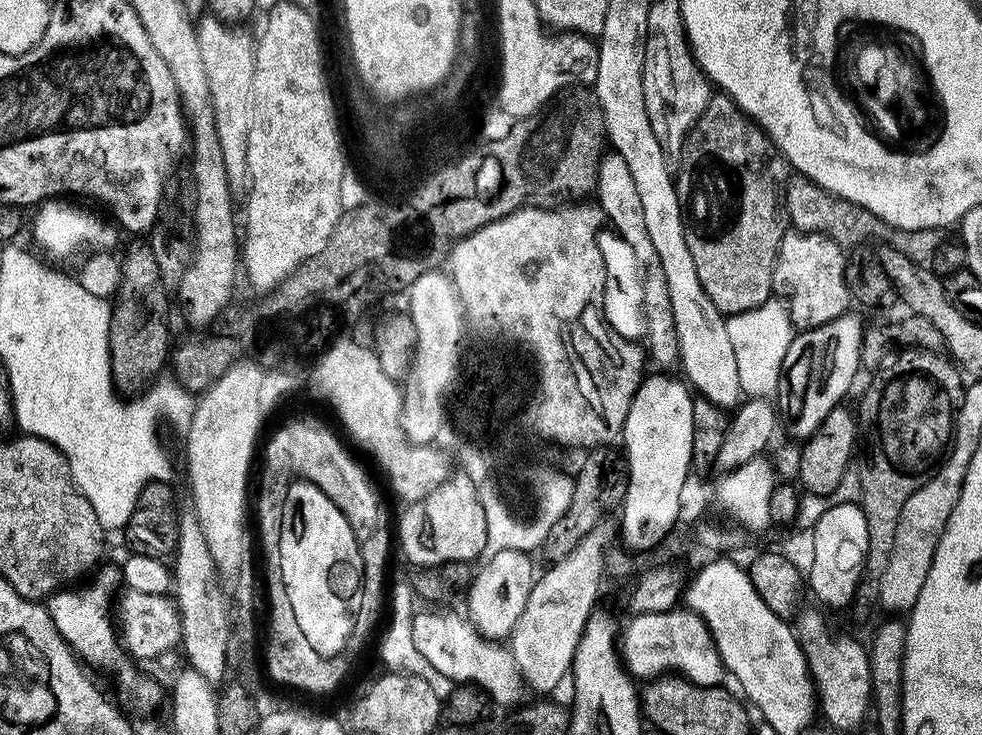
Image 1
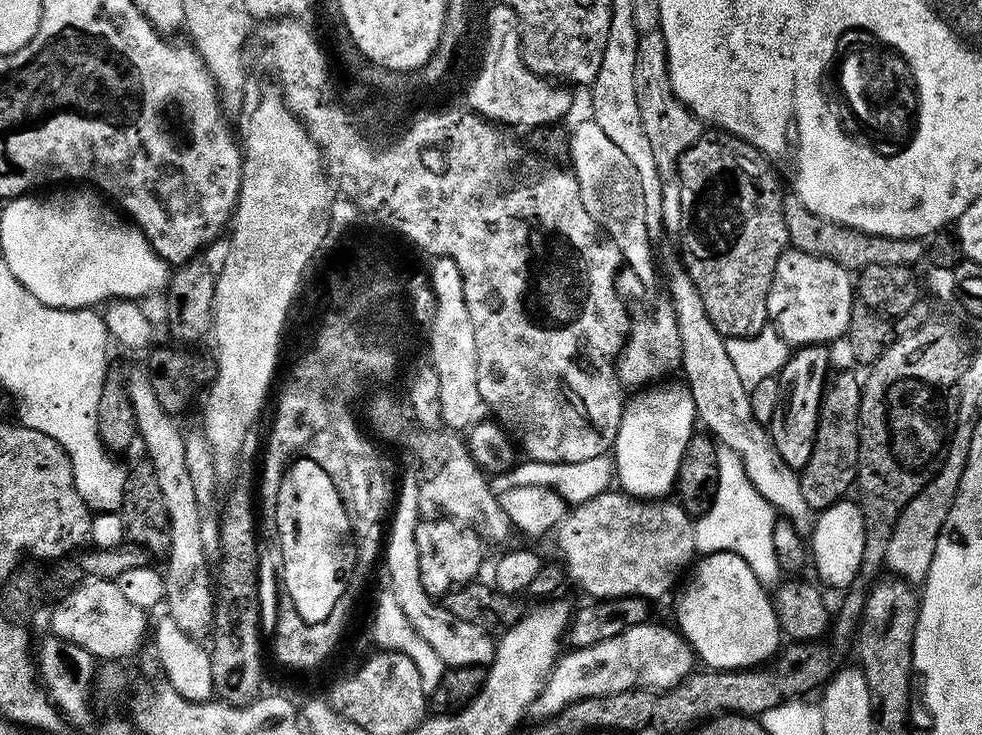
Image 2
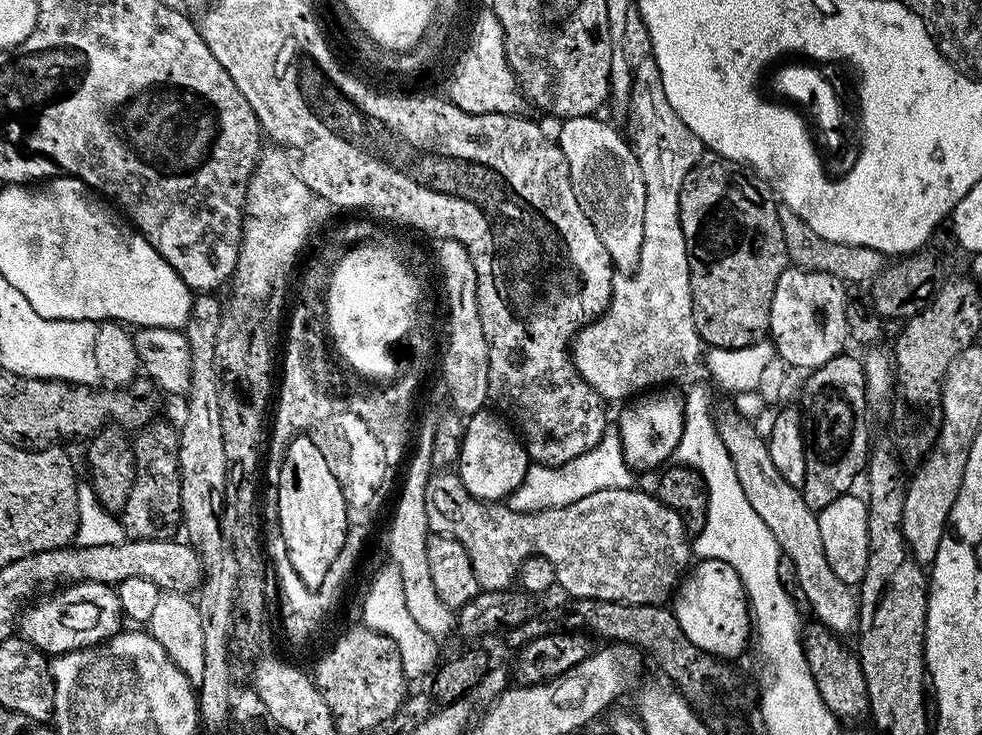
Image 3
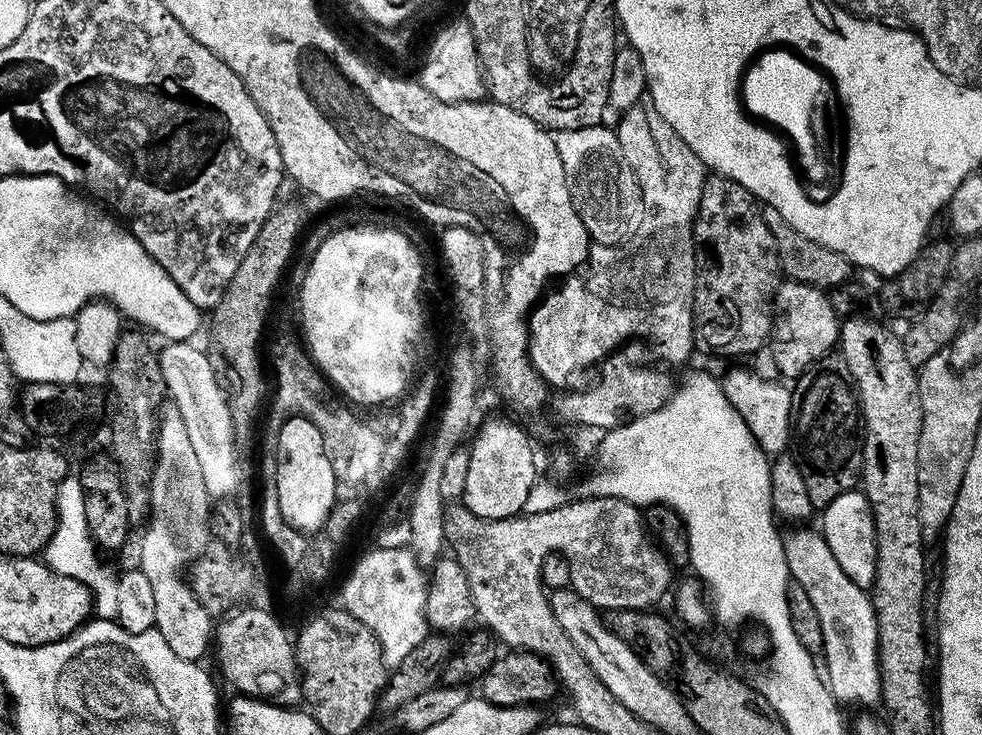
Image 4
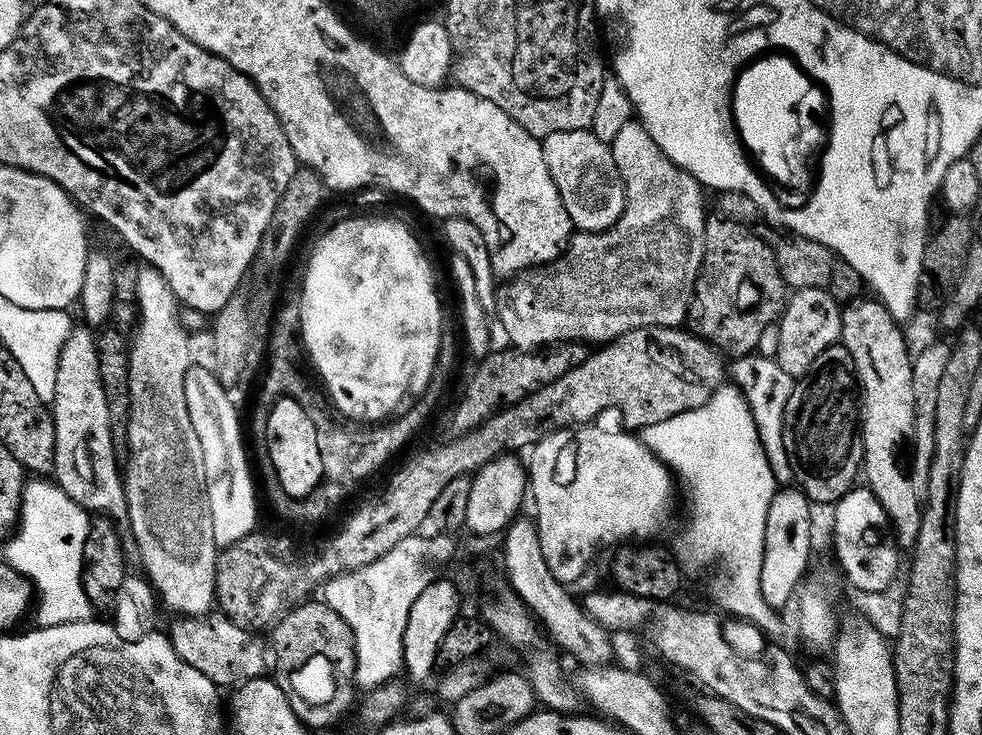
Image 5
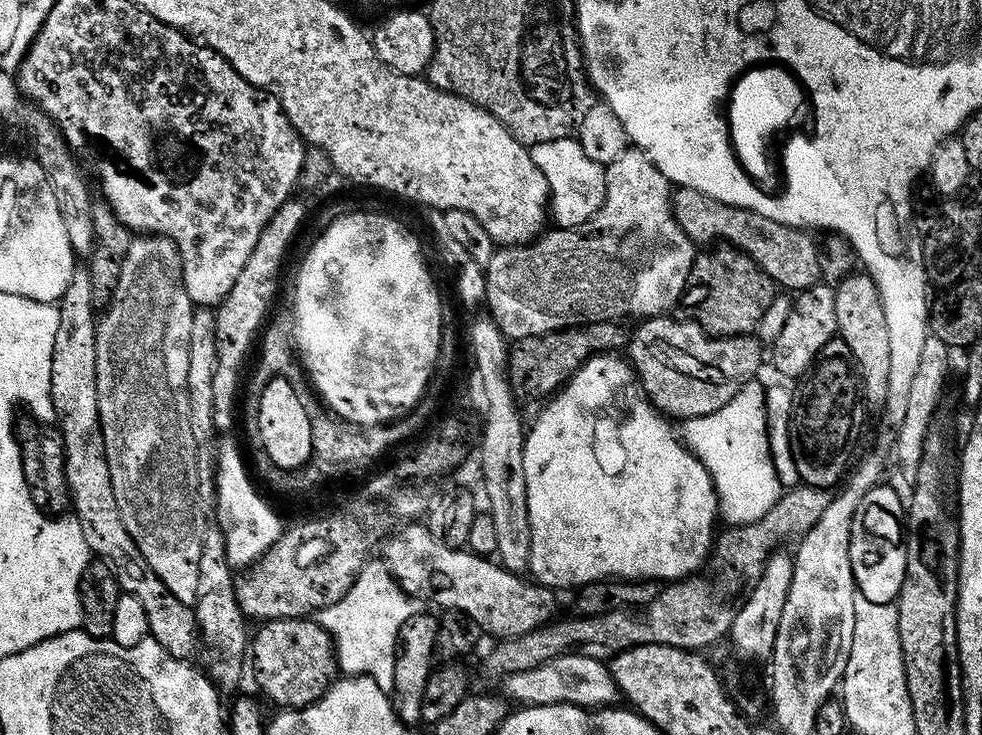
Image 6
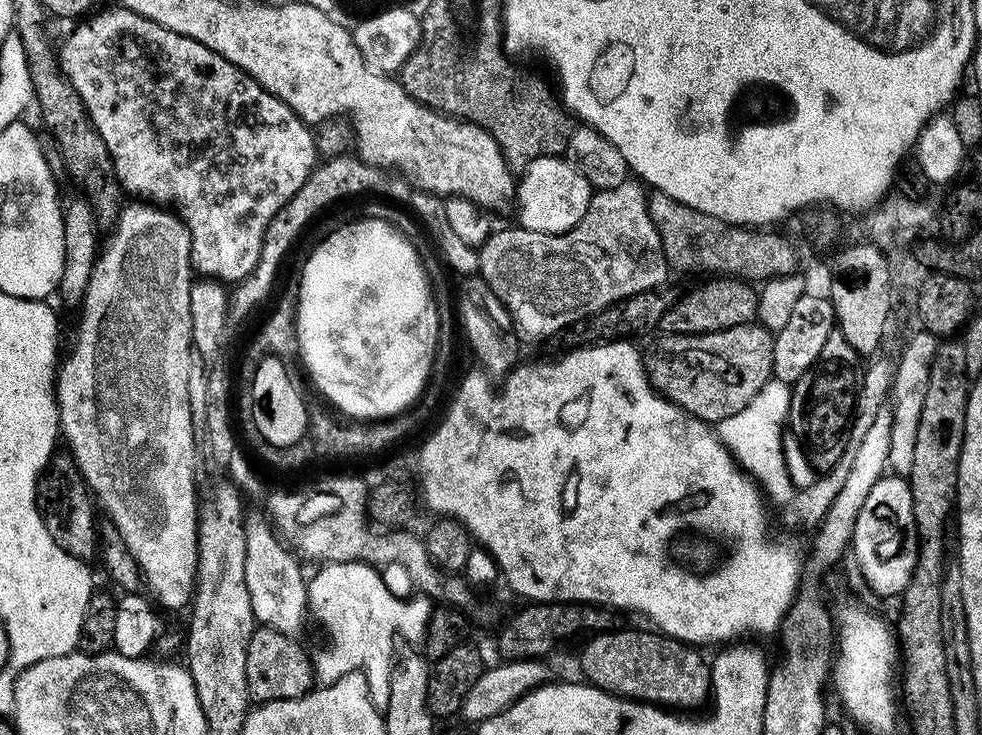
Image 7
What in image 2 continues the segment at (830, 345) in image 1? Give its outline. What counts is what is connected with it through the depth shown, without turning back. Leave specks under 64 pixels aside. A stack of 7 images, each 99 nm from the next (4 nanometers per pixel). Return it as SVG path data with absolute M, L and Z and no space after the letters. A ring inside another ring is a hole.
M805 344L797 347L778 373L782 391L779 408L773 414L770 423L770 431L782 462L797 470L804 468L806 462L810 462L810 450L814 450L820 403L830 380L828 351L829 349L823 344Z

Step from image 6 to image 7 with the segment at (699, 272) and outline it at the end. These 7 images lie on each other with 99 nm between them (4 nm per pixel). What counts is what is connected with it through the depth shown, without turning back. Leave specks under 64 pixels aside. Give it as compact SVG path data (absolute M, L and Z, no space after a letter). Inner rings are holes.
M708 278L689 296L681 295L662 318L659 331L664 334L699 334L717 332L734 326L751 324L757 319L758 292L751 283L739 278Z

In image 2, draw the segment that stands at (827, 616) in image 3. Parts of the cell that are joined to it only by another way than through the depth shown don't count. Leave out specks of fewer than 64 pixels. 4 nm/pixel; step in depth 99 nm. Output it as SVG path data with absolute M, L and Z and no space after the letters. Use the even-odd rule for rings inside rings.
M679 271L668 280L667 299L678 318L678 338L682 338L680 362L685 376L683 379L694 398L699 423L704 423L704 428L721 445L724 443L733 452L731 455L744 467L746 478L754 486L754 490L758 490L758 494L762 494L762 498L766 498L766 502L783 519L789 520L801 534L807 533L810 528L810 509L806 506L806 498L802 498L797 469L782 462L772 441L771 431L755 420L751 412L749 391L742 386L741 379L734 370L734 364L724 345L725 337L714 330L714 322L710 322L706 306L702 306L702 298L698 298L698 290L687 271Z

